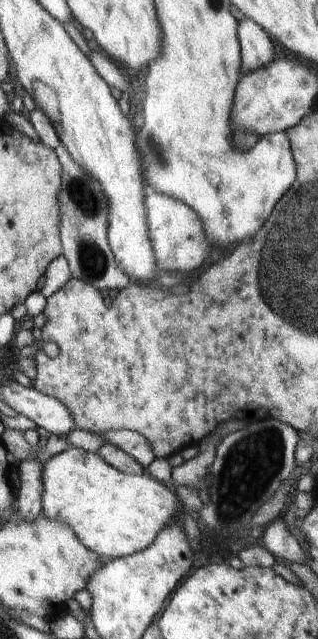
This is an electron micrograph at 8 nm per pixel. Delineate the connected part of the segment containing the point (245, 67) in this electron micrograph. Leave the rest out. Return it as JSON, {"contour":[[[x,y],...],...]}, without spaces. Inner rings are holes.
{"contour":[[[252,19],[238,25],[241,71],[254,72],[266,68],[275,59],[275,49],[269,34]]]}

